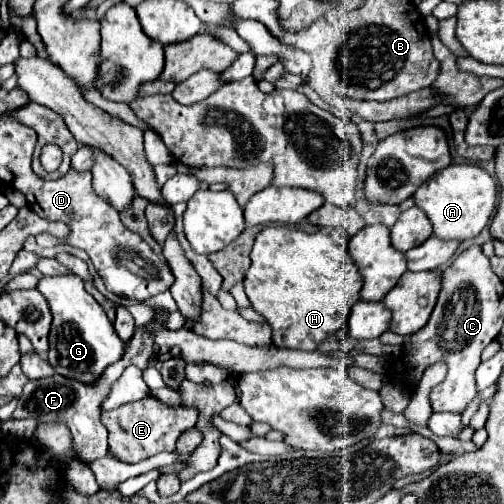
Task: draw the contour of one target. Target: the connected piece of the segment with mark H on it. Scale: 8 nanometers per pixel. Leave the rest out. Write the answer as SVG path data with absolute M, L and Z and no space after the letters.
M266 226L258 232L254 248L250 252L250 268L244 280L244 292L250 300L250 306L264 316L272 326L274 346L286 346L296 350L318 350L338 330L348 328L350 308L360 300L362 276L348 254L348 236L336 228L320 228L314 234L300 230L290 230L284 226Z

